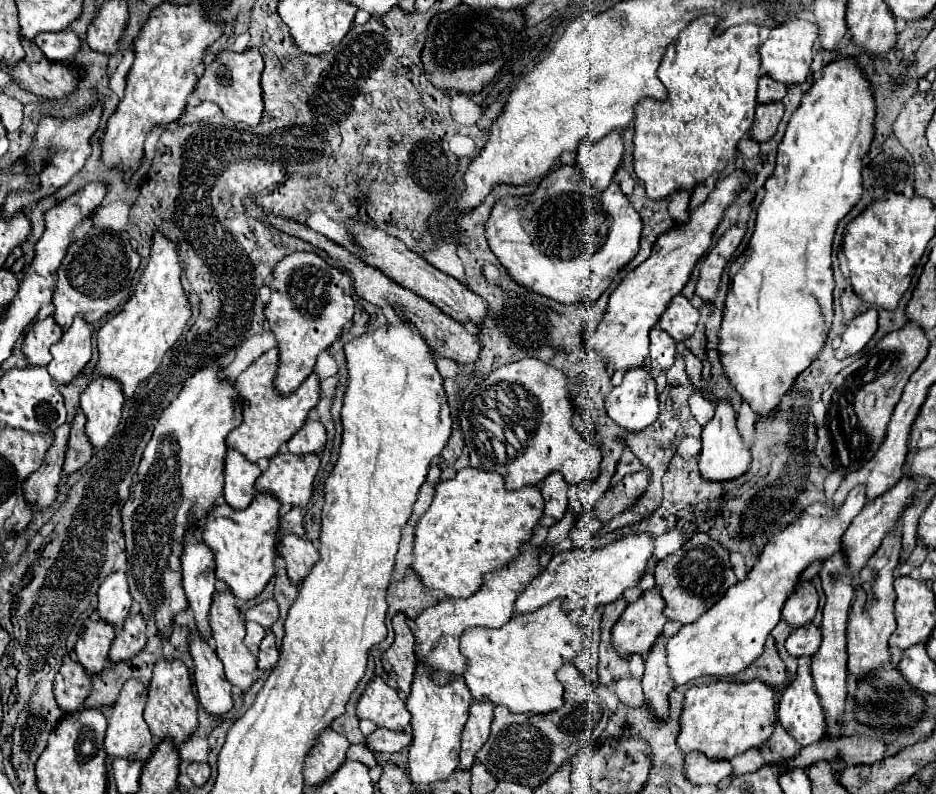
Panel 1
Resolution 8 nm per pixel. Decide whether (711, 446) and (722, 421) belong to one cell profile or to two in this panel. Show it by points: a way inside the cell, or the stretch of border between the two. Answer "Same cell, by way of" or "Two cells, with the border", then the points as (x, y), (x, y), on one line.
Same cell, by way of (722, 435)

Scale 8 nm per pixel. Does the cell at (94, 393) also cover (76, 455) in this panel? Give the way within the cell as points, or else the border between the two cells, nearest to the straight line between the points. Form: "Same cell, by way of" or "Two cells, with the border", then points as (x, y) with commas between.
Two cells, with the border (80, 411), (86, 414), (85, 432), (88, 434), (90, 443), (96, 449)

